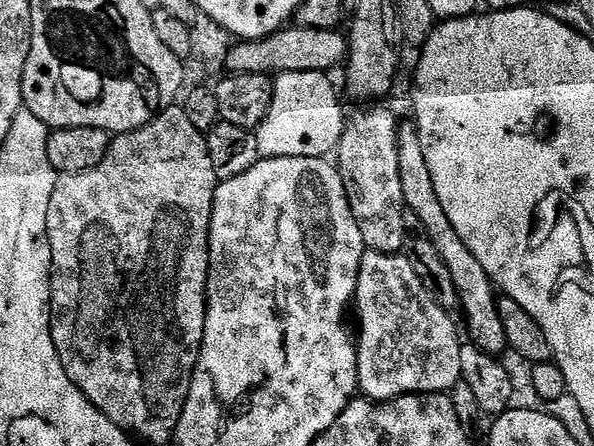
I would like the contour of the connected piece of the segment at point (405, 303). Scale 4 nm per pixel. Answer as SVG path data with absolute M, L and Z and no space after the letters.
M367 250L360 264L354 302L362 329L356 334L361 397L391 402L405 394L444 394L461 383L463 339L458 339L458 330L450 319L453 317L428 297L405 256Z

